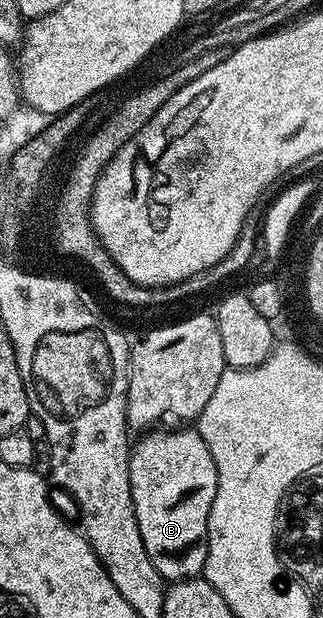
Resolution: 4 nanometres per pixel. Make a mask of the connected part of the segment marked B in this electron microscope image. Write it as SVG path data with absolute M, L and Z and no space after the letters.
M152 429L141 434L131 448L128 464L130 465L130 497L134 501L134 517L138 517L138 533L142 533L142 545L154 561L154 569L165 581L195 579L203 572L206 553L208 552L208 514L214 501L218 485L214 457L201 437L199 430L160 431Z

